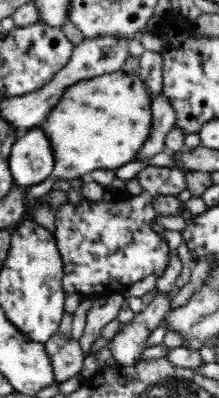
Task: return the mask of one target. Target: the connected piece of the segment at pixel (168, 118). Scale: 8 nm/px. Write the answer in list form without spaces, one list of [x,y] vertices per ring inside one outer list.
[[[165,90],[161,91],[152,99],[151,103],[151,135],[149,135],[149,141],[143,143],[143,155],[138,159],[146,159],[165,151],[163,149],[163,140],[165,135],[175,127],[175,121],[177,119],[177,112],[175,112],[175,106],[171,104],[169,96],[165,94]]]

